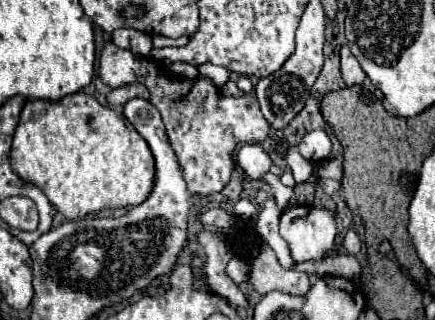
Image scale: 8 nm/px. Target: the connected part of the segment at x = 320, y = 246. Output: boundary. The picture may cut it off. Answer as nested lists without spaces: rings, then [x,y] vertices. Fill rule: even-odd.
[[[293,205],[281,211],[279,235],[287,241],[293,261],[301,263],[333,251],[337,225],[329,209]]]

